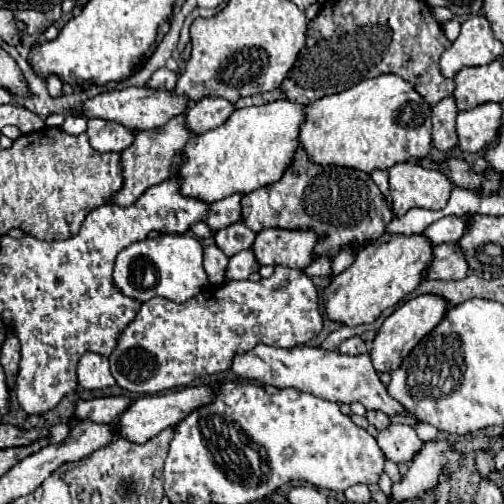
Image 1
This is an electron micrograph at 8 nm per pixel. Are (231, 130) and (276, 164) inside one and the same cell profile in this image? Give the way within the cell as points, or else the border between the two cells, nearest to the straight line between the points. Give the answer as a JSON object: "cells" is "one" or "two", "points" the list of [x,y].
{"cells":"one","points":[[251,151]]}

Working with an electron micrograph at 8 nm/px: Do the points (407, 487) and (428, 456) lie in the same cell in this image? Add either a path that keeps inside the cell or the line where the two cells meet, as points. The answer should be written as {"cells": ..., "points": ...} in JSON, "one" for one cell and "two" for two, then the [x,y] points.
{"cells":"one","points":[[420,473]]}

